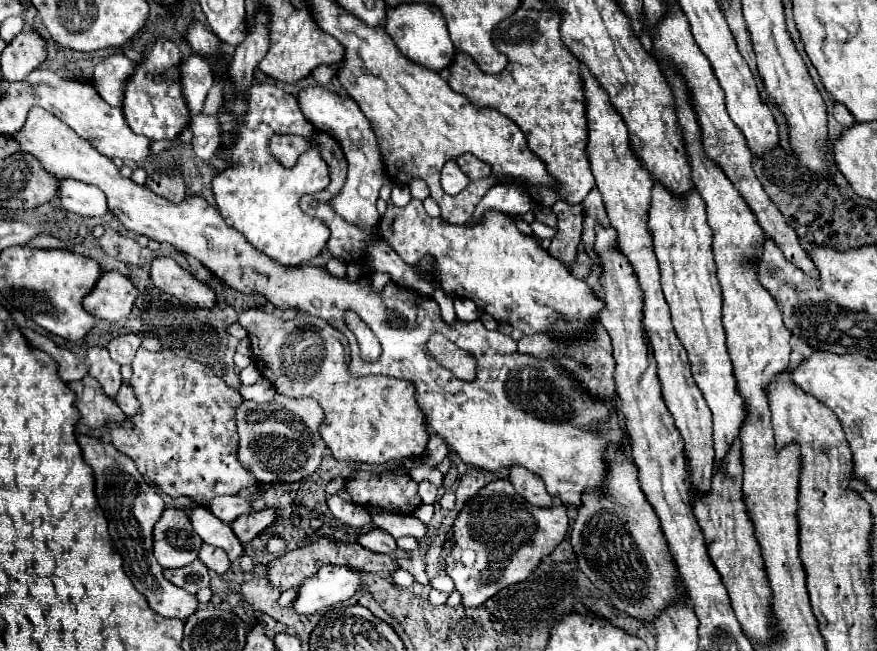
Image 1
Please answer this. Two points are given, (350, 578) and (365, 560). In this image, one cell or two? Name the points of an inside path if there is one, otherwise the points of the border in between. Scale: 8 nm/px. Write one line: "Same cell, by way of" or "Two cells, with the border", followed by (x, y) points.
Two cells, with the border (298, 588), (304, 579), (313, 577), (317, 570), (321, 569), (324, 565), (348, 566), (359, 570), (363, 574)

